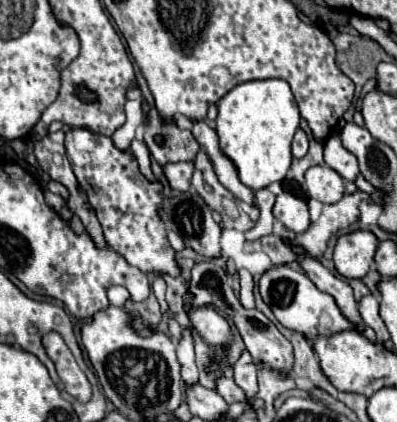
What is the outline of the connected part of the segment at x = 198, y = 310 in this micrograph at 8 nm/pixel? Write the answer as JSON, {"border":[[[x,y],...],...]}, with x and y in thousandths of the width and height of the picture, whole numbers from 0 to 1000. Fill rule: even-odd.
{"border":[[[469,692],[458,701],[463,711],[463,735],[474,744],[474,758],[484,768],[484,777],[509,796],[509,806],[524,815],[524,820],[539,820],[544,825],[544,839],[539,839],[539,853],[529,863],[519,863],[514,882],[519,886],[544,886],[554,882],[559,891],[569,896],[584,896],[584,867],[564,863],[564,844],[574,839],[574,825],[579,815],[589,810],[589,796],[584,796],[584,777],[574,768],[574,758],[534,725],[514,720],[514,725],[489,725],[489,701],[484,692]]]}

